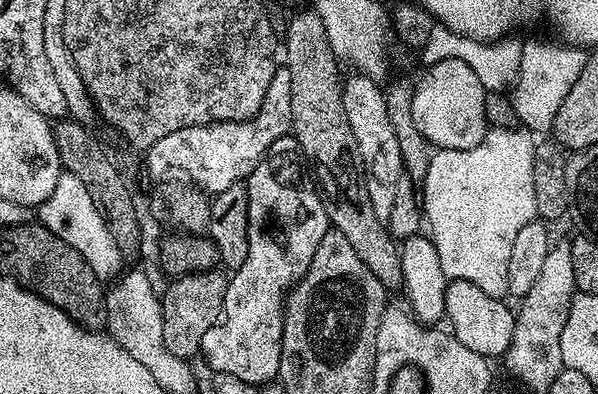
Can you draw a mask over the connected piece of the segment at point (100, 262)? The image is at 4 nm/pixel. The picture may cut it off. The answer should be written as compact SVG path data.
M61 170L58 185L54 185L54 193L50 193L50 197L46 197L46 201L38 208L38 221L50 229L50 233L62 237L66 245L78 249L86 265L94 269L101 281L115 280L125 270L126 256L118 249L118 245L114 245L114 237L110 237L110 229L106 229L106 221L102 213L98 213L86 185L82 185L82 181L78 181L72 171Z

